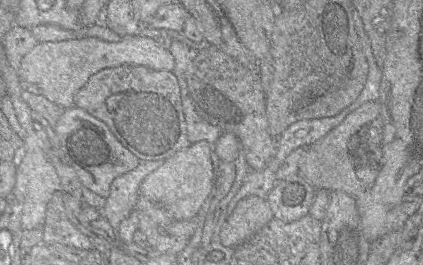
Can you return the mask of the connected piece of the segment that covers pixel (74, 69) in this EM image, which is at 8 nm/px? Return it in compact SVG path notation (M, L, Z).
M142 35L123 37L118 42L82 38L38 43L22 58L17 73L22 82L36 85L44 97L66 109L74 105L76 92L92 75L102 69L121 65L144 66L155 71L173 71L174 57L169 50L159 46L155 39Z

